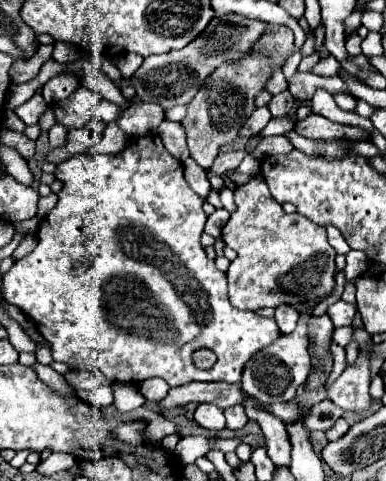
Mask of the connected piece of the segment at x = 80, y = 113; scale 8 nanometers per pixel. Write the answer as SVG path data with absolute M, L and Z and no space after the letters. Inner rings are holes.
M80 86L67 100L53 106L55 118L67 128L81 128L95 116L95 104L99 96L93 90Z

